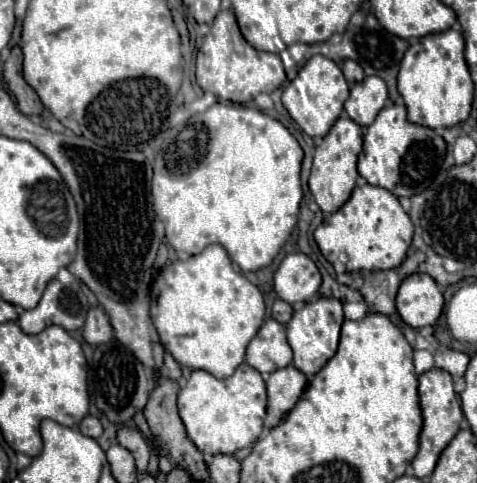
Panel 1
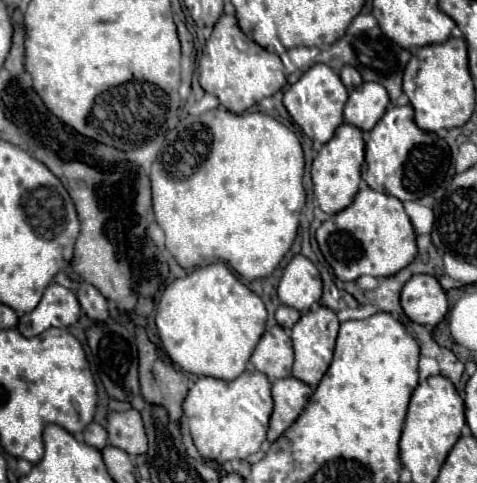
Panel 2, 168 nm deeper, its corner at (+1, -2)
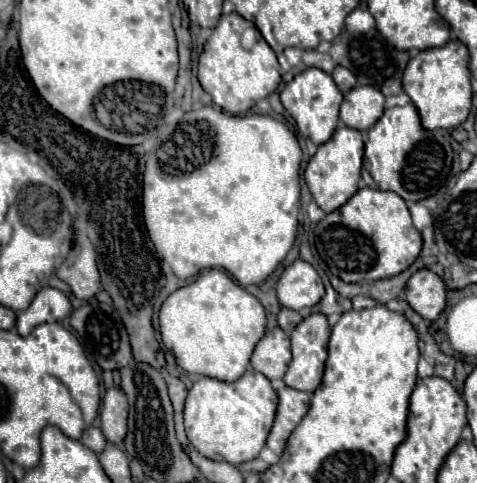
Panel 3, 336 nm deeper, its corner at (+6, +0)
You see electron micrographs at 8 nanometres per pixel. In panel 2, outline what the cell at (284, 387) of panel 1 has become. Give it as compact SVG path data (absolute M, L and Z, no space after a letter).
M289 376L273 382L271 394L273 394L275 408L269 420L269 432L267 432L269 442L277 440L295 422L295 418L303 412L309 396L313 394L313 388Z

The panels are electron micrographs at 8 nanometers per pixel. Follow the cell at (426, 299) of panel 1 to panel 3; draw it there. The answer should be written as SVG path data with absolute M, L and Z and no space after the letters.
M422 268L408 280L404 296L422 318L436 320L446 304L446 286L438 274Z

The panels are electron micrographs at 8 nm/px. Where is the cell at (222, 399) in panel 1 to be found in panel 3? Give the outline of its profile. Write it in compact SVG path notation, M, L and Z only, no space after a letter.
M248 368L246 374L232 384L202 376L194 382L186 398L186 436L202 456L228 464L242 464L258 458L274 424L276 408L276 390L270 386L270 380L264 374L254 372L252 368Z

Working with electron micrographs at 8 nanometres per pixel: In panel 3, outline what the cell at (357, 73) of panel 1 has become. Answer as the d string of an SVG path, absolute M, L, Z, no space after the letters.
M336 66L334 72L332 72L332 78L334 78L334 82L336 82L336 86L340 88L342 94L348 94L348 90L352 90L356 86L356 76L348 68Z

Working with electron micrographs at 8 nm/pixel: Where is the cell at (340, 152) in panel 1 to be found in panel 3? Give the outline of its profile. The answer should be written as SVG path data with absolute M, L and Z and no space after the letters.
M340 126L326 144L318 146L318 152L308 162L308 166L304 170L304 180L306 180L306 184L312 192L314 202L326 214L330 214L332 210L338 210L358 190L358 180L360 180L360 170L362 170L362 156L364 156L362 134L354 128Z

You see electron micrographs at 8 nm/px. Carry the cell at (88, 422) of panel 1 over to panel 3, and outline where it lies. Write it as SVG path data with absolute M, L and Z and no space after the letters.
M92 426L84 430L80 442L82 442L86 448L90 448L92 452L96 452L96 454L100 454L100 452L106 448L106 438L104 438L102 430L100 430L100 428L92 428Z

